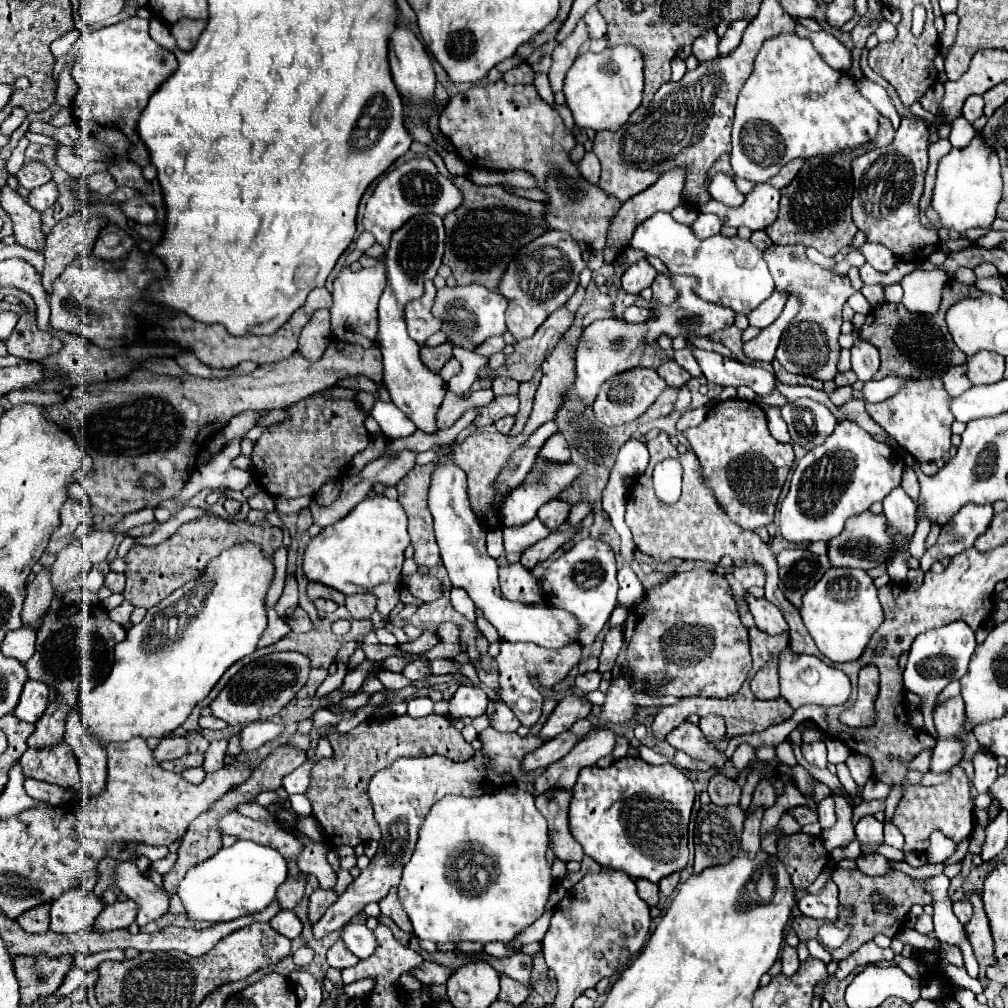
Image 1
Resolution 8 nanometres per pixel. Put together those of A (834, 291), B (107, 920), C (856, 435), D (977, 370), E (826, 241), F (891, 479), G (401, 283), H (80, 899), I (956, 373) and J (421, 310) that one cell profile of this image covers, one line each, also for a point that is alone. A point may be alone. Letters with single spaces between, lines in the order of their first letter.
A
B
C F
D
E
G
H
I
J

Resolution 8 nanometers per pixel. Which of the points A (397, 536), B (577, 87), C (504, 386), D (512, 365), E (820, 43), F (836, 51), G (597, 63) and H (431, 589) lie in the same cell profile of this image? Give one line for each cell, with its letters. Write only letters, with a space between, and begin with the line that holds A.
A
B G
C
D
E F
H

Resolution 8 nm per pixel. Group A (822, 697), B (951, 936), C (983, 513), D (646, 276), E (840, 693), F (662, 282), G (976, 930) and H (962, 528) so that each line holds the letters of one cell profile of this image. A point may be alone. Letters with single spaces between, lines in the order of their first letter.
A E
B
C H
D
F
G

